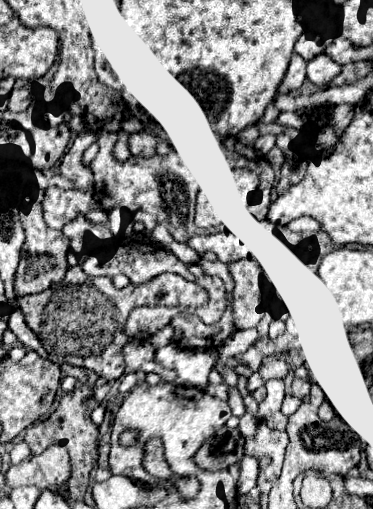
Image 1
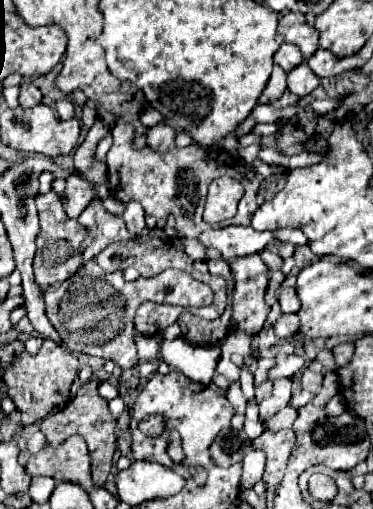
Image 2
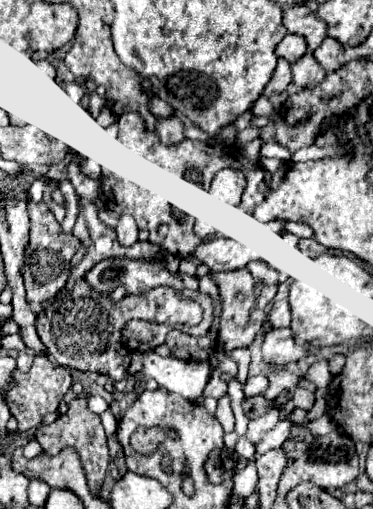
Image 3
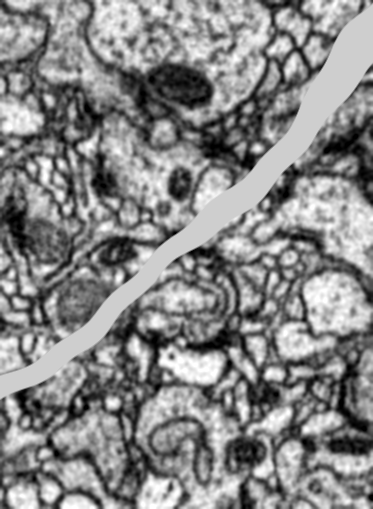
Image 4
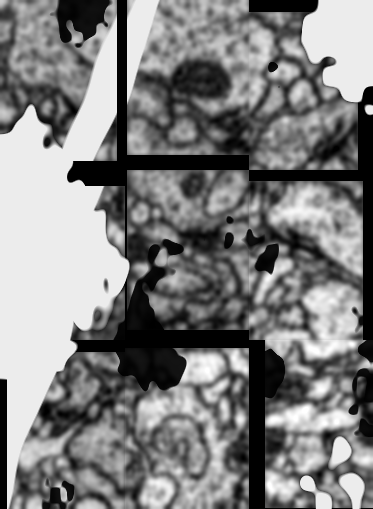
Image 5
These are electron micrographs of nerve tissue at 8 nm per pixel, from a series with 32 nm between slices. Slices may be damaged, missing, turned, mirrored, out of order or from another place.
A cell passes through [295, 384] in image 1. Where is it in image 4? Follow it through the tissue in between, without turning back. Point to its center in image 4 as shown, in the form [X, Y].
[320, 390]

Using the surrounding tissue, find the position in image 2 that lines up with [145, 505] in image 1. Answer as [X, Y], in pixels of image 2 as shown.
[166, 493]

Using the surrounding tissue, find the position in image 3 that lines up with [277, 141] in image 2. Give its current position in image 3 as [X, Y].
[281, 135]

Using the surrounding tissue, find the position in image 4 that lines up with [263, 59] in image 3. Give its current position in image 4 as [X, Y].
[255, 62]

